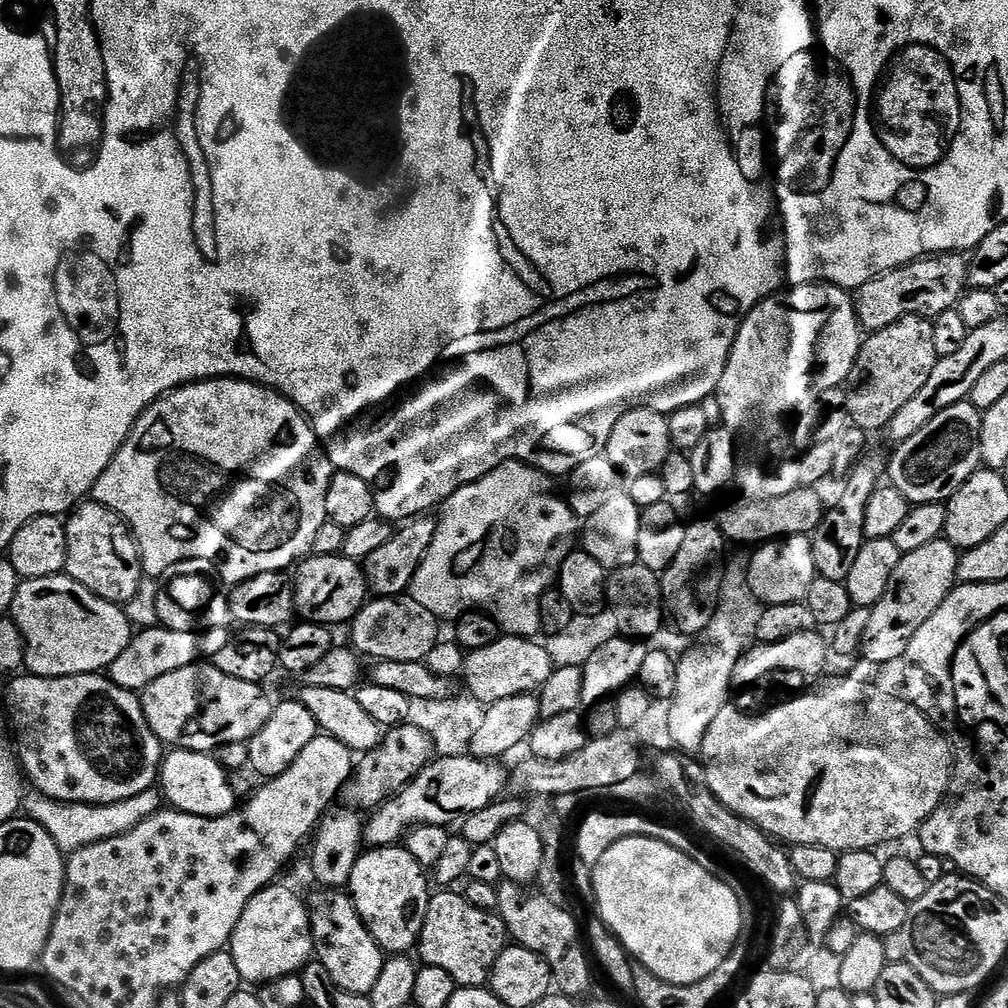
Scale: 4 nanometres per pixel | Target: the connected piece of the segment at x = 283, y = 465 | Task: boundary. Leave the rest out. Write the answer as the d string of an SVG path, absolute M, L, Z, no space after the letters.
M217 378L214 380L198 380L195 384L183 384L173 392L167 392L152 403L149 408L136 419L136 425L124 439L124 445L116 451L116 457L110 466L98 478L90 496L93 501L106 506L111 512L119 514L120 519L128 525L132 539L136 541L136 549L140 551L140 566L143 575L148 578L171 573L175 564L184 564L187 560L217 560L220 563L220 576L235 586L267 572L284 572L297 562L305 559L312 551L312 543L318 530L328 520L325 500L326 490L334 475L332 463L322 451L308 417L273 388L265 388L262 384L254 384L250 380L235 378Z

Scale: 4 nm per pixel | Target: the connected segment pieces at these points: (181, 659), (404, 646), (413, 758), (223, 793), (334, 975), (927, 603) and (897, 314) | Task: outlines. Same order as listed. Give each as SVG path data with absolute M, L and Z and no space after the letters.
M161 626L145 627L143 630L137 631L126 646L126 650L122 650L122 654L118 654L118 658L114 658L114 662L106 670L106 675L122 690L140 694L150 686L150 682L158 682L158 678L162 678L162 674L174 674L174 670L182 670L205 658L214 658L218 654L218 650L222 650L222 646L226 646L229 638L230 632L227 628L205 628L201 632L195 630L190 633L182 633Z
M410 594L372 598L347 625L347 643L361 657L369 656L372 662L424 662L430 650L438 643L439 636L436 635L440 628L436 624L439 624L438 617L430 614L426 606L418 606Z
M405 722L398 728L387 729L380 743L359 757L348 783L342 789L343 803L353 810L375 809L417 776L433 756L432 739L418 726Z
M185 748L169 751L161 759L158 769L158 791L177 812L195 816L225 816L238 806L236 792L228 785L230 773L223 768L215 755L206 752L191 752Z
M316 890L312 897L307 897L308 917L312 927L312 951L315 959L326 966L326 974L334 981L334 986L350 994L371 996L378 974L386 954L374 942L370 930L362 922L351 896L344 890Z
M947 538L929 542L926 546L921 546L919 550L903 553L890 578L890 586L886 586L886 594L882 594L880 601L871 609L870 622L866 626L866 634L860 643L859 655L865 656L872 664L892 664L895 660L896 663L903 661L906 650L910 646L910 638L914 638L914 634L918 634L918 626L922 626L922 622L926 622L932 617L934 610L938 610L938 606L942 606L944 599L956 587L958 583L956 567L959 561L958 549Z
M941 252L919 260L911 260L909 264L903 264L901 268L895 268L882 273L881 276L875 276L874 279L866 282L861 288L855 289L856 316L860 320L860 327L865 333L881 332L886 330L886 326L890 326L907 316L935 318L946 310L956 308L967 291L969 291L968 260L963 255L955 252Z

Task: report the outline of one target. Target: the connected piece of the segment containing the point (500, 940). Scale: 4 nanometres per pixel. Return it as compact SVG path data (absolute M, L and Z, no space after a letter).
M440 890L440 893L433 895L428 902L426 918L422 922L420 939L418 941L418 953L421 961L430 966L438 966L438 970L446 970L450 978L461 988L483 988L491 981L492 967L498 960L498 954L509 943L508 927L500 919L495 911L487 912L478 906L474 906L459 891Z

